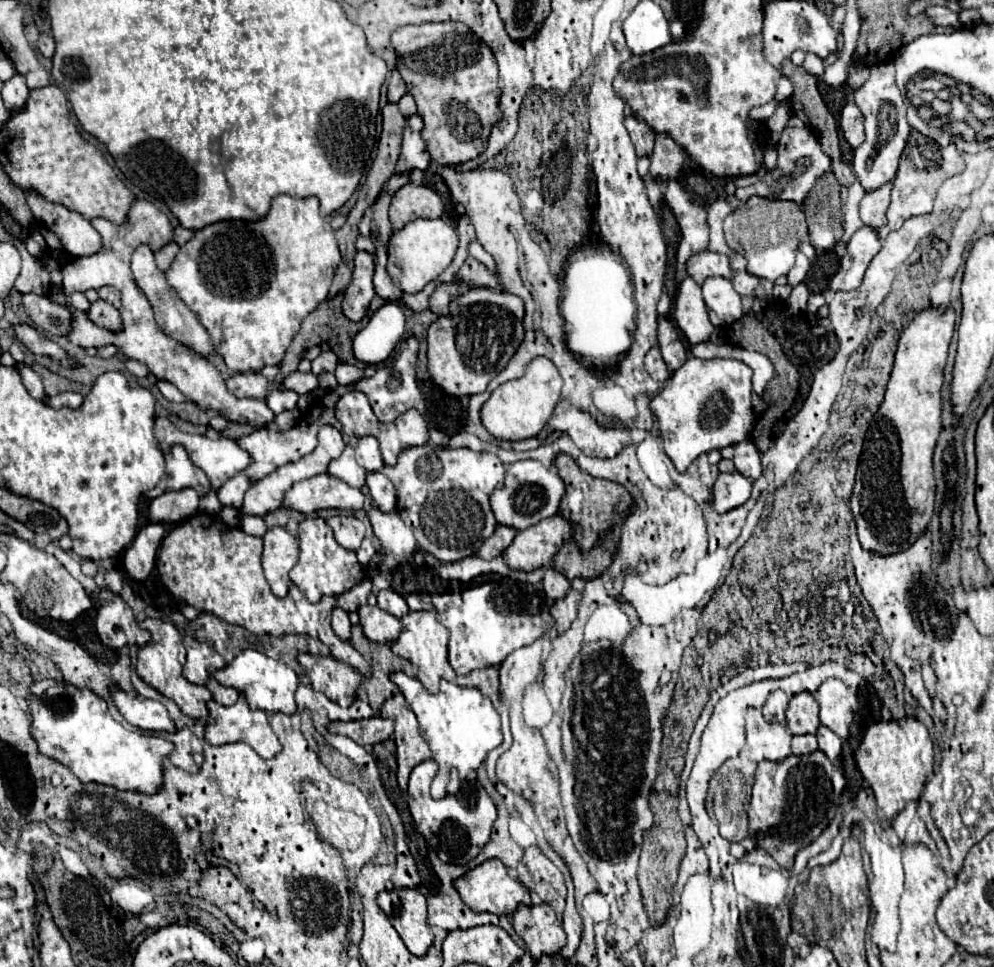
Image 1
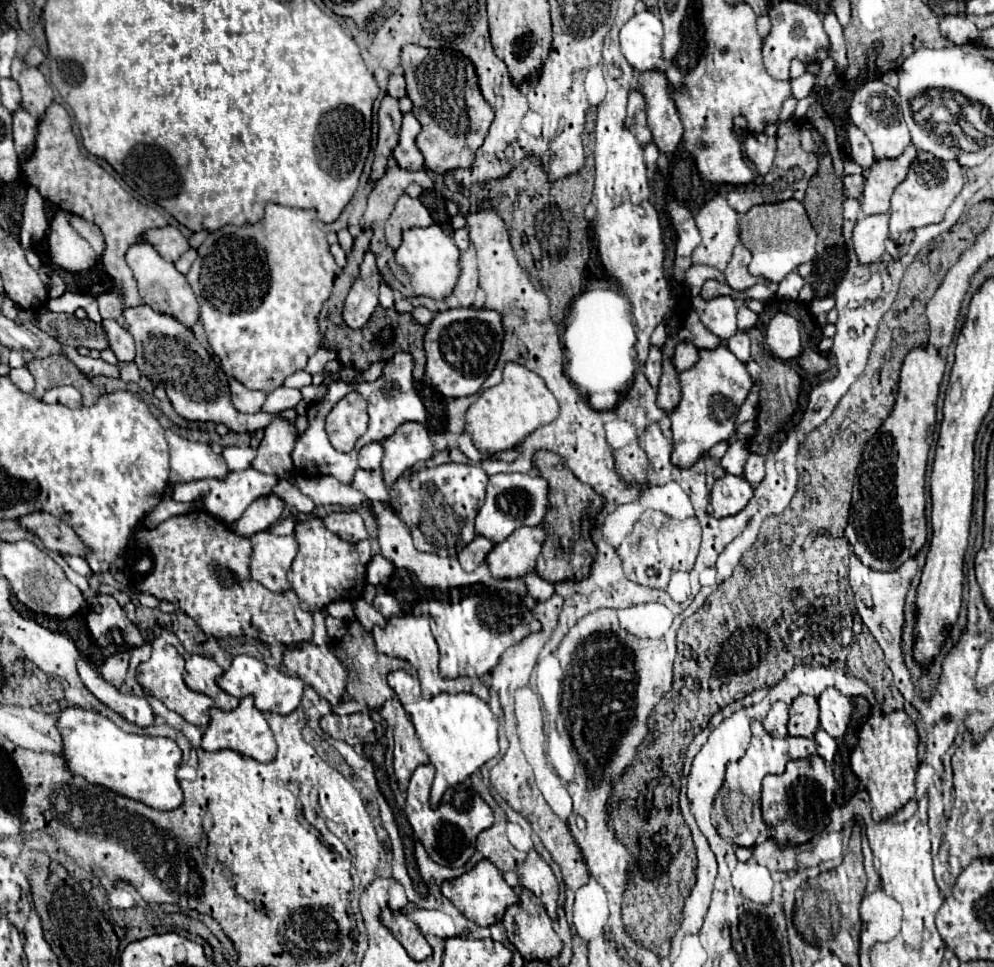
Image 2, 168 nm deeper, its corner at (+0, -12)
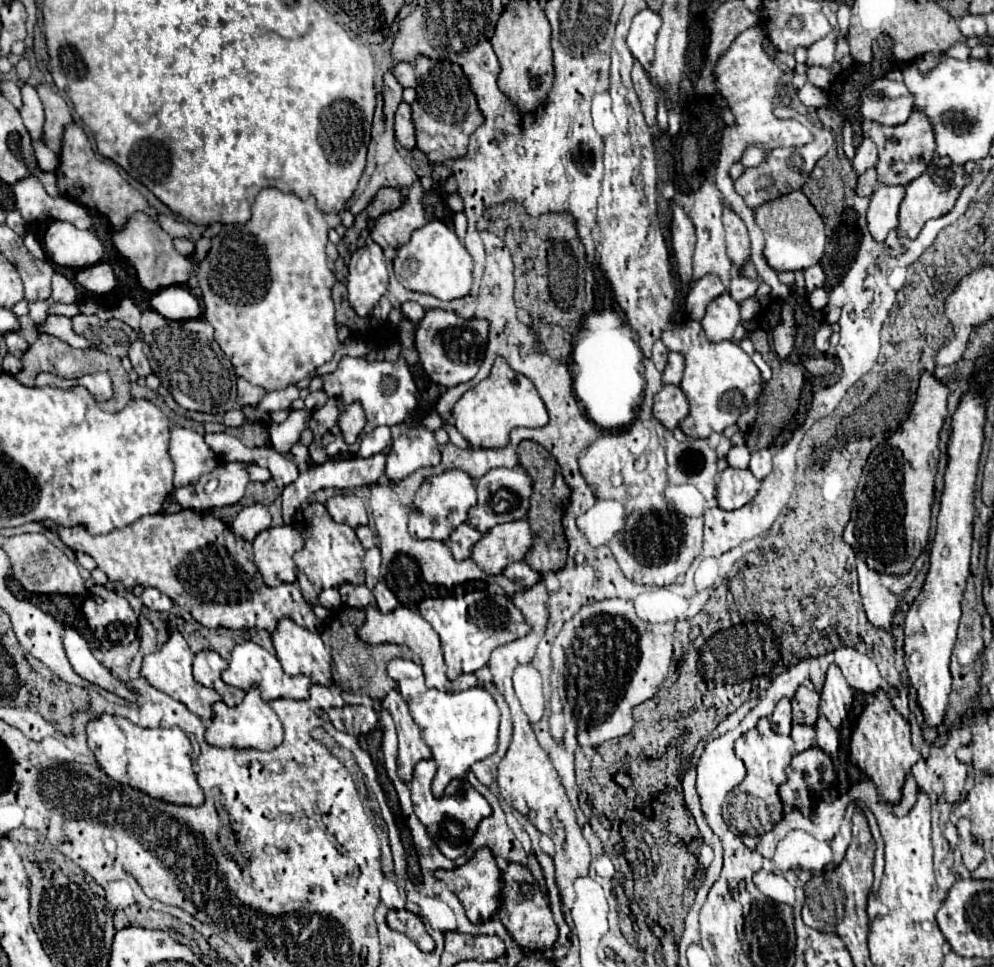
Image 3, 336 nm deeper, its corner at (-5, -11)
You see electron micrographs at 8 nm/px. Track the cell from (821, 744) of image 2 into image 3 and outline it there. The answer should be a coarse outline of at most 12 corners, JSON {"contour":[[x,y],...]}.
{"contour":[[824,716],[814,724],[818,746],[826,754],[838,750],[838,732]]}

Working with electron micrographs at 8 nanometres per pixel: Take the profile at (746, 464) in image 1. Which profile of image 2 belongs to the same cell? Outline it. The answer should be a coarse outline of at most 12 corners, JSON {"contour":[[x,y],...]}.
{"contour":[[750,453],[743,477],[755,489],[765,477],[765,457]]}

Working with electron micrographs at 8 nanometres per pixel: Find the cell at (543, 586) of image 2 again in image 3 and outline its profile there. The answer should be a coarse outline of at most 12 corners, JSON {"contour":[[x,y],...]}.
{"contour":[[524,562],[508,564],[502,574],[520,590],[534,586],[540,574]]}

